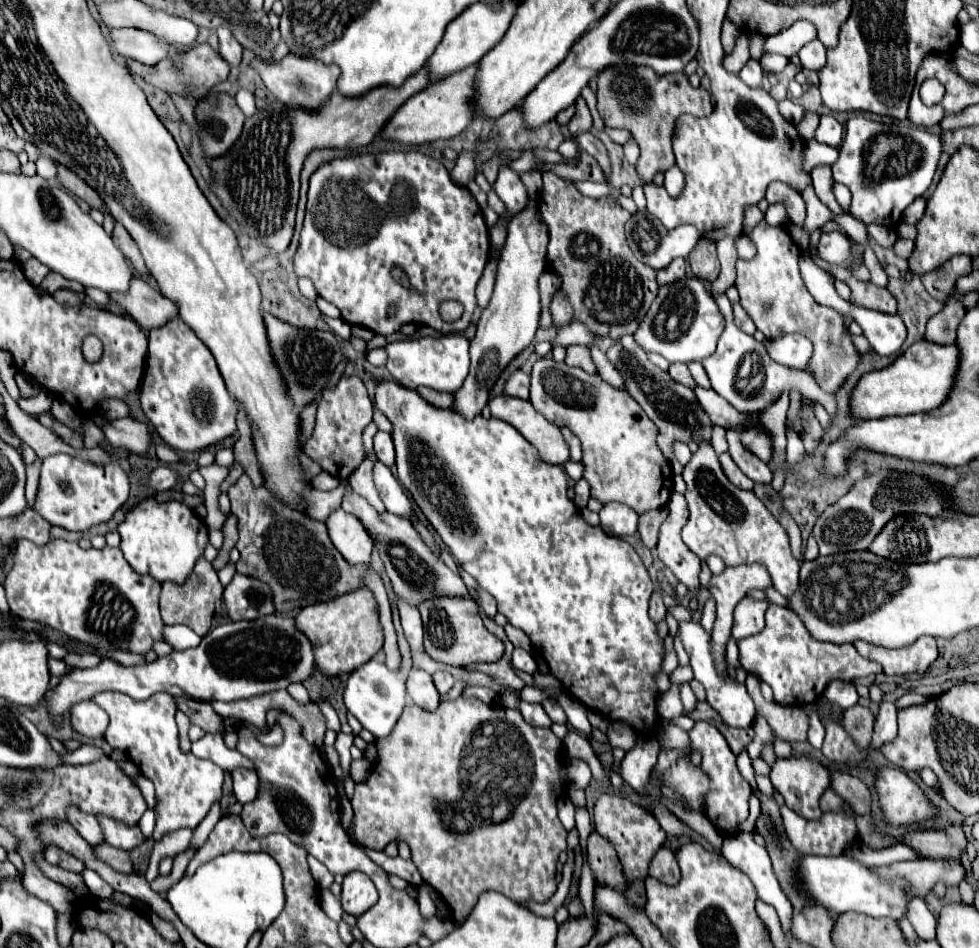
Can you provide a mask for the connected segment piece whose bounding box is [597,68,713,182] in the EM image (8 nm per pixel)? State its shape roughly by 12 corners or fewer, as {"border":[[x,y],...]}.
{"border":[[599,74],[605,126],[629,130],[651,182],[675,164],[681,114],[709,116],[711,94],[685,74]]}

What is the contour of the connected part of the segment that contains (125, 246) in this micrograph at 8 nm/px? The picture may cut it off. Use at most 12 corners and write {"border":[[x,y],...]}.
{"border":[[119,222],[113,242],[141,276],[149,276],[141,252]]}

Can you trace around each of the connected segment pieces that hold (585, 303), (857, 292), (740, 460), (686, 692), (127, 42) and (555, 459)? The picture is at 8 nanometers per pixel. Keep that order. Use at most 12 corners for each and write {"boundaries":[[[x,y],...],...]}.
{"boundaries":[[[543,172],[547,262],[573,318],[633,334],[655,270],[627,246],[631,214]],[[817,258],[819,268],[829,270],[835,280],[851,288],[851,304],[897,312],[897,302],[887,288],[861,282],[849,270]],[[727,432],[729,454],[739,470],[757,484],[773,474],[739,444],[739,432]],[[689,683],[681,685],[680,696],[685,712],[692,712],[698,700]],[[137,28],[111,30],[117,54],[147,66],[171,50]],[[499,394],[491,414],[515,426],[549,464],[563,466],[569,446],[559,426],[529,400]]]}

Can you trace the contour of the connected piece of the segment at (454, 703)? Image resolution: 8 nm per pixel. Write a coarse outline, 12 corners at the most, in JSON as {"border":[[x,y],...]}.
{"border":[[409,702],[351,796],[461,922],[557,890],[561,740]]}

